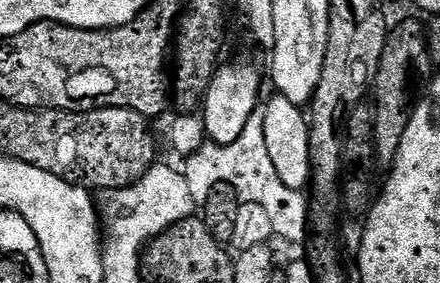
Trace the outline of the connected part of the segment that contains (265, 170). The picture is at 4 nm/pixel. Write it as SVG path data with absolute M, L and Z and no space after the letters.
M255 108L244 132L231 145L220 146L208 141L185 160L182 172L188 193L196 205L201 205L206 203L215 187L227 186L239 203L256 204L267 210L275 238L280 237L288 243L305 244L308 239L310 203L302 191L288 189L276 177L267 146L264 145L264 113L265 108Z

